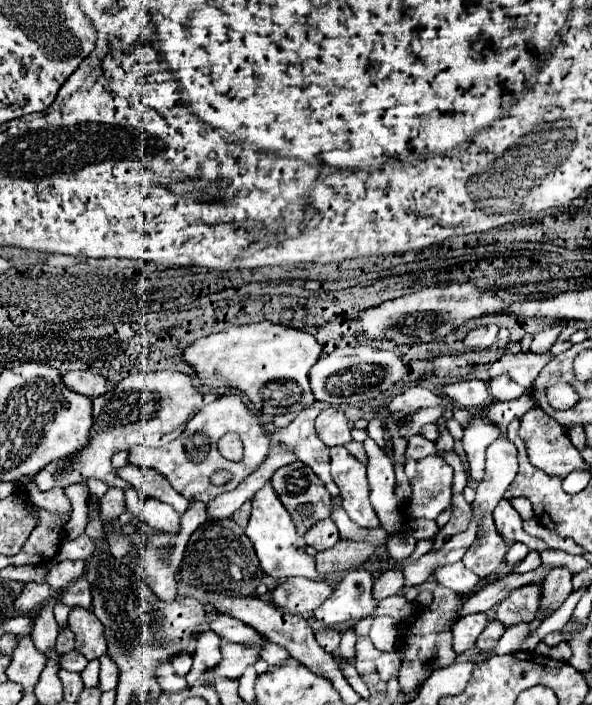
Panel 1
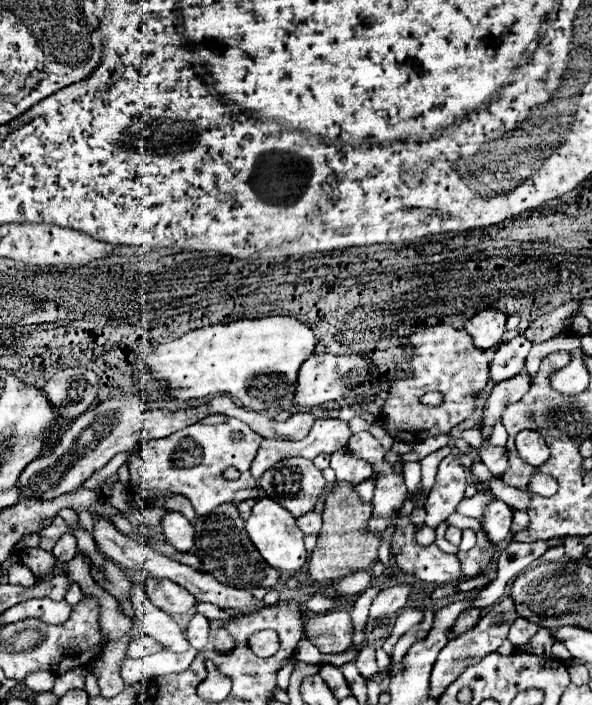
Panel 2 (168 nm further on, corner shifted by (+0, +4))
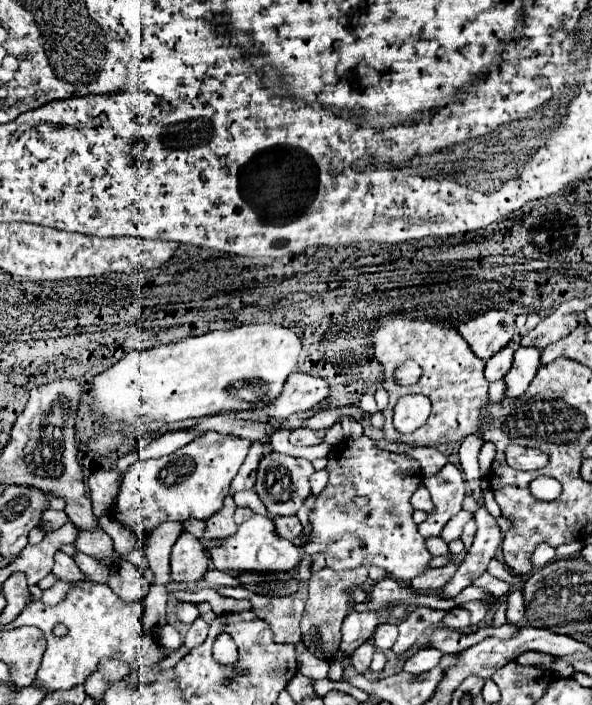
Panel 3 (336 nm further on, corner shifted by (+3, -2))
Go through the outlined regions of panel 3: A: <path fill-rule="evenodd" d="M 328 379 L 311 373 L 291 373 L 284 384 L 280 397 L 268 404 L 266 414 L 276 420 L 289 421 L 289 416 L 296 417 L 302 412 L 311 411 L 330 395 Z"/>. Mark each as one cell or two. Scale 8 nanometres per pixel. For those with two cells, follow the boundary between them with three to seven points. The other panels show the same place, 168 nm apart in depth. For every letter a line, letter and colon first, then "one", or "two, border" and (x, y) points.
A: one

